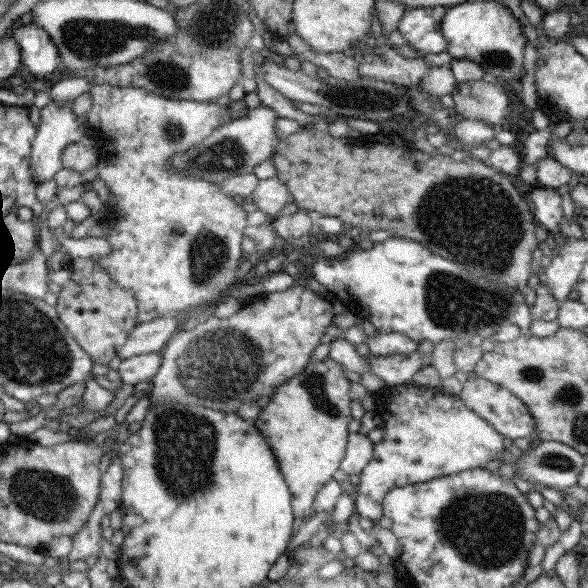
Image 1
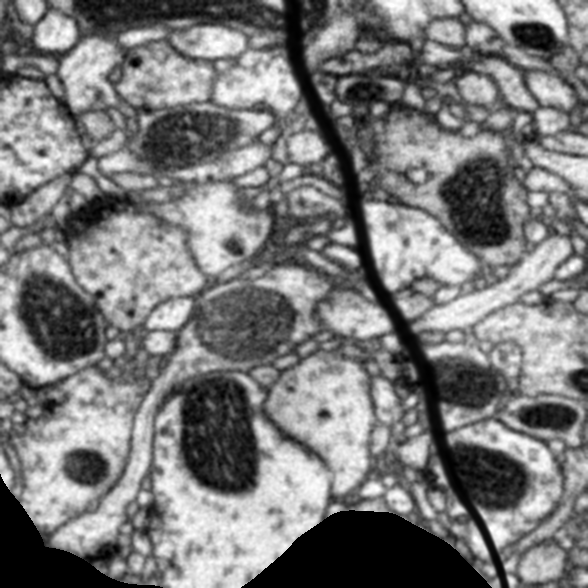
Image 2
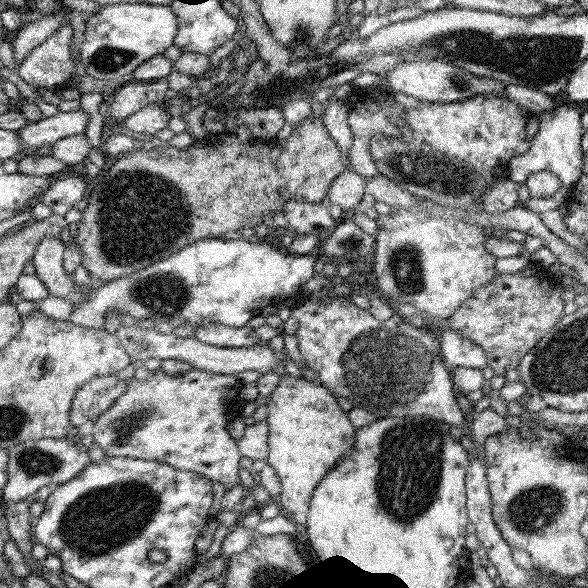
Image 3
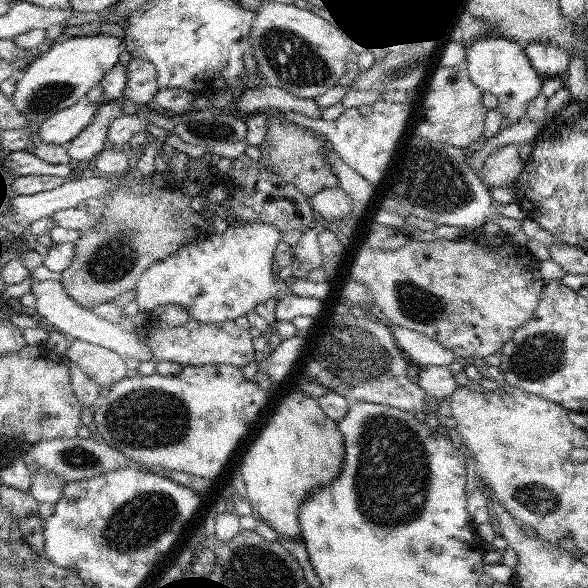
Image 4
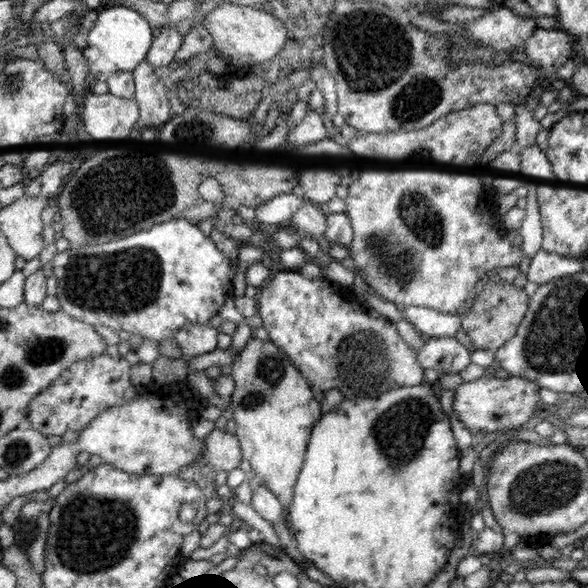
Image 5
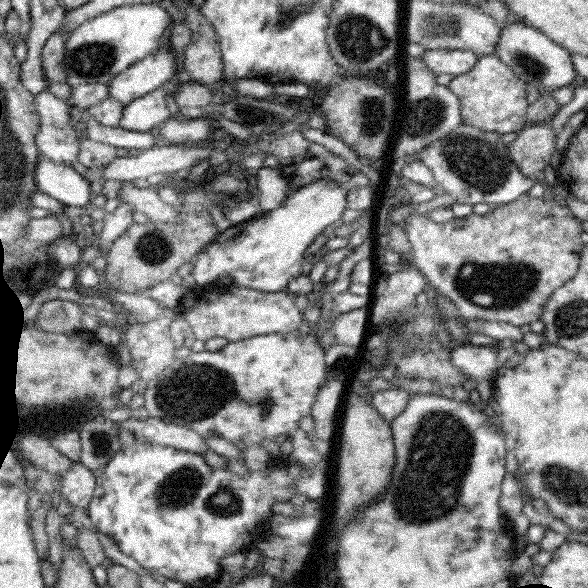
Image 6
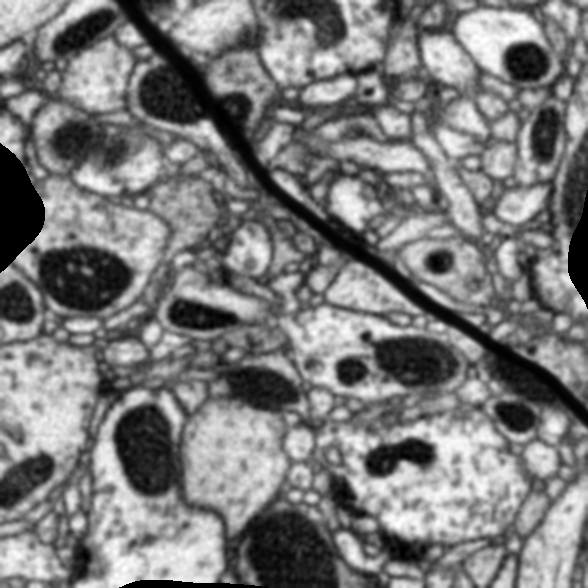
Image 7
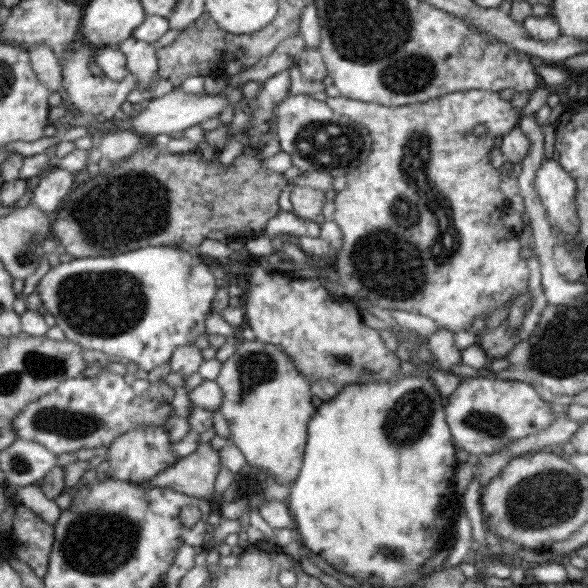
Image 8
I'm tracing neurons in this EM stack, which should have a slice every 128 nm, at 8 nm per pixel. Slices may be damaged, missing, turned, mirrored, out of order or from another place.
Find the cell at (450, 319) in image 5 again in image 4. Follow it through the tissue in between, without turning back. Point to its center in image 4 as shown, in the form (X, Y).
(425, 351)

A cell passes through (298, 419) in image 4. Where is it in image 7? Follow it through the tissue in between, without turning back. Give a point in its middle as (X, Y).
(231, 459)

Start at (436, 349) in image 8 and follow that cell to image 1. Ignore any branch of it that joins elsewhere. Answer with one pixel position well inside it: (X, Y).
(137, 368)

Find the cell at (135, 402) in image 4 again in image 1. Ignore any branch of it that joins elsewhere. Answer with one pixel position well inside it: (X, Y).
(427, 436)

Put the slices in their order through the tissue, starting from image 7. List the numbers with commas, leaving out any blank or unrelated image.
7, 6, 4, 2, 3, 1, 5, 8

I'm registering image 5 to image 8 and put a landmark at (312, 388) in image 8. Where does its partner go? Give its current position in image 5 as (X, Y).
(312, 384)

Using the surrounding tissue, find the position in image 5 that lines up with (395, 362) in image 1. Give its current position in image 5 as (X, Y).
(198, 349)

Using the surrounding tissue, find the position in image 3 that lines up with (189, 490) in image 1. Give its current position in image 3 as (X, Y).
(403, 496)

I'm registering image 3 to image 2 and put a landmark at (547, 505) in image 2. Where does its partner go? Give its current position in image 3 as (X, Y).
(49, 551)

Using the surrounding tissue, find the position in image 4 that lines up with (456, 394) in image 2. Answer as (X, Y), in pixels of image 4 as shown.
(148, 436)

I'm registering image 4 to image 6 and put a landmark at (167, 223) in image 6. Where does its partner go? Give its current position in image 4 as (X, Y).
(124, 243)

